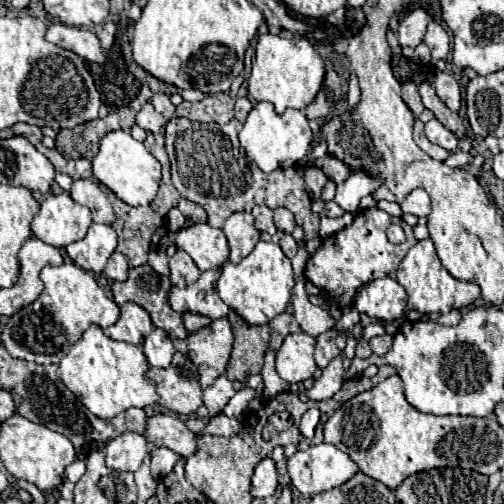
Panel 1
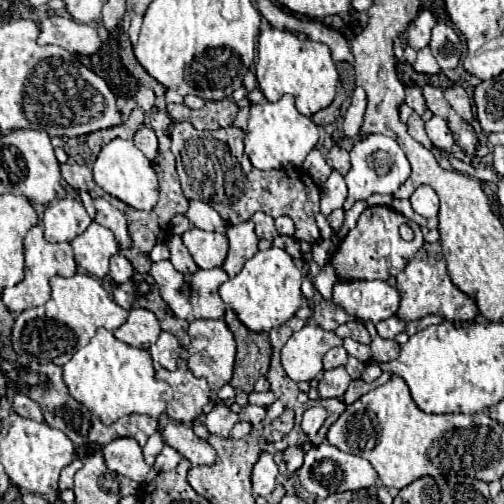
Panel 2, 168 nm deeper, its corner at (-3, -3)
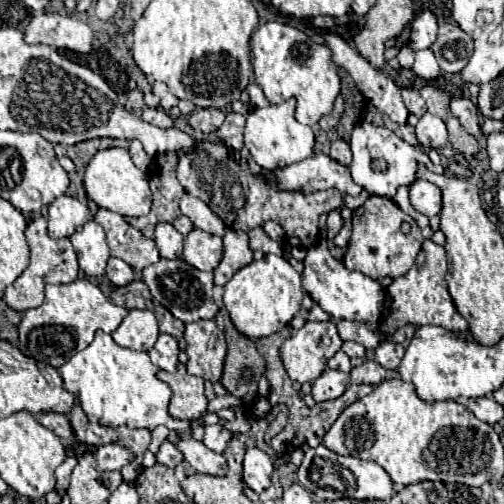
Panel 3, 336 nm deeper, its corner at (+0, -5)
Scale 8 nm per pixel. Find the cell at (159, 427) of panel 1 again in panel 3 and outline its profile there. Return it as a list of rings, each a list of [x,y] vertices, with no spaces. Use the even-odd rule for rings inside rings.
[[[182,437],[176,447],[182,451],[184,459],[194,467],[194,471],[206,475],[226,475],[228,463],[224,455],[210,451],[202,441],[196,441],[194,437]]]

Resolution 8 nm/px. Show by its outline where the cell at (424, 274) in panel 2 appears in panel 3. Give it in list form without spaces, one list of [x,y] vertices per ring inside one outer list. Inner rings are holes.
[[[424,241],[422,255],[418,257],[418,265],[414,265],[406,275],[394,279],[392,285],[388,287],[388,295],[390,295],[392,303],[390,303],[390,313],[386,315],[380,329],[384,333],[394,333],[396,329],[400,329],[404,325],[416,325],[416,327],[440,325],[440,327],[444,327],[448,331],[456,331],[456,333],[466,331],[468,323],[456,311],[452,297],[448,293],[446,273],[448,273],[448,259],[446,259],[444,247],[436,245],[432,241]]]

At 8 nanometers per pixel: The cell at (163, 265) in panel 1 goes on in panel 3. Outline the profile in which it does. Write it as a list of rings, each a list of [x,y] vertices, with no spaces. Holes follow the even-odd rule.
[[[160,257],[160,261],[146,267],[142,275],[144,275],[144,283],[148,285],[152,297],[160,305],[164,305],[176,319],[184,323],[192,323],[198,319],[214,319],[214,315],[222,307],[222,287],[214,285],[212,273],[198,271],[196,267],[188,265],[184,259]]]

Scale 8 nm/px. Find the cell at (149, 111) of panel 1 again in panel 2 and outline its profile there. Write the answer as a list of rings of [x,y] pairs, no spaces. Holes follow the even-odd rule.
[[[155,111],[151,113],[151,127],[159,133],[159,131],[167,131],[169,125],[171,125],[171,117],[165,113],[165,111]]]

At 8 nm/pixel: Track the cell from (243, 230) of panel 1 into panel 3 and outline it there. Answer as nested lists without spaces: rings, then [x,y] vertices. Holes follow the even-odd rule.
[[[228,229],[224,235],[224,257],[214,269],[214,283],[226,285],[232,275],[252,261],[252,251],[248,247],[248,235],[244,231]]]

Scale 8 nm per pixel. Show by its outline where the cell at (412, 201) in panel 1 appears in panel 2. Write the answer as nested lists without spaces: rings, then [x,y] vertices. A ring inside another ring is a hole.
[[[421,185],[411,195],[411,207],[421,217],[435,217],[439,211],[439,197],[429,185]]]

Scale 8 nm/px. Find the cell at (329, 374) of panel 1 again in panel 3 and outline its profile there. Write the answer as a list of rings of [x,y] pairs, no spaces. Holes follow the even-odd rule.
[[[326,369],[314,383],[312,383],[312,397],[316,403],[320,401],[330,401],[330,399],[338,399],[346,387],[348,387],[350,377],[346,373],[334,371],[334,369]]]

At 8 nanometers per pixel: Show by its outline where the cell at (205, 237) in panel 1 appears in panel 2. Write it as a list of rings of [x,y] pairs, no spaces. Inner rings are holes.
[[[189,229],[181,235],[183,245],[189,249],[193,261],[201,269],[213,269],[221,267],[227,257],[227,237],[223,233],[215,231],[203,231],[203,229]]]

